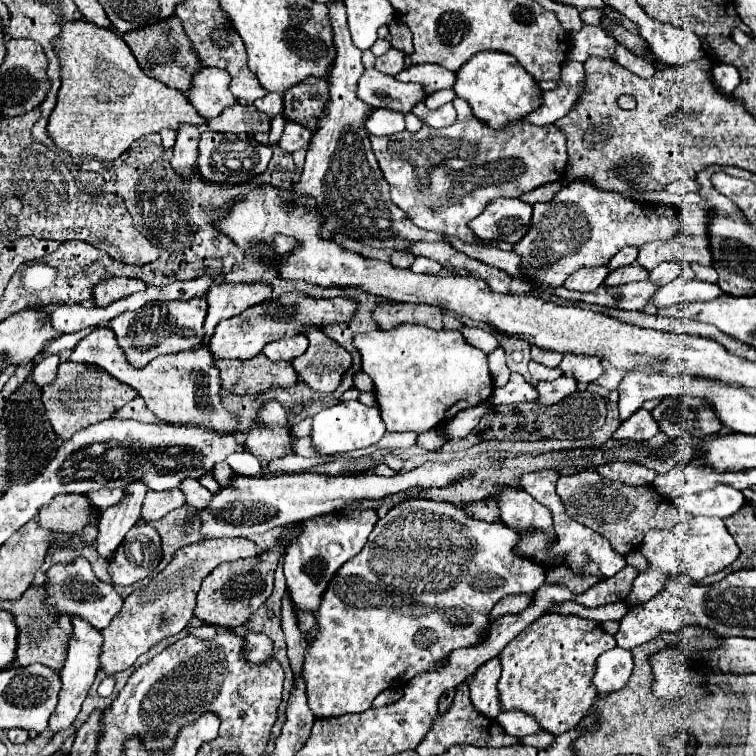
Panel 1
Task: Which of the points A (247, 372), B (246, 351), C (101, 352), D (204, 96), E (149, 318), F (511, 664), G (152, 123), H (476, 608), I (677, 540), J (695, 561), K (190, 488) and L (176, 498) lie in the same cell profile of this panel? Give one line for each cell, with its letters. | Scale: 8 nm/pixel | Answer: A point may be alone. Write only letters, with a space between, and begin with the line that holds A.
A
B
C
D
E
F
G
H
I J
K
L

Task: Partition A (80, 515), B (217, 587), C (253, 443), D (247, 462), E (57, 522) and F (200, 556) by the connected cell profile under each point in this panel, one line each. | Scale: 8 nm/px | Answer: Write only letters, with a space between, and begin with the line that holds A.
A E
B
C
D
F

